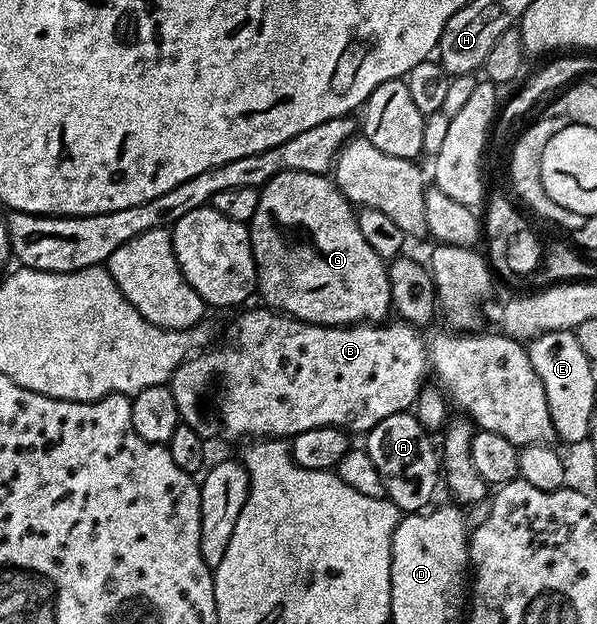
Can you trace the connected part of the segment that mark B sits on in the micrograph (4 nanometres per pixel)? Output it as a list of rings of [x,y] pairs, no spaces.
[[[258,305],[255,311],[246,311],[226,331],[226,340],[222,344],[211,345],[197,353],[191,354],[189,359],[184,360],[174,376],[170,378],[169,388],[174,395],[178,406],[181,422],[196,429],[200,437],[207,441],[213,439],[246,439],[245,441],[261,441],[263,439],[281,439],[293,437],[304,433],[308,429],[317,427],[341,427],[347,433],[365,433],[371,431],[384,417],[392,417],[392,413],[410,411],[418,400],[418,394],[427,382],[426,370],[431,367],[434,370],[437,386],[441,387],[448,396],[449,402],[459,407],[459,412],[465,413],[472,420],[475,428],[492,433],[500,433],[500,437],[508,437],[514,446],[521,449],[527,443],[553,444],[556,439],[554,418],[550,412],[550,406],[544,393],[544,385],[540,385],[540,377],[536,377],[536,369],[532,369],[530,352],[519,340],[505,333],[498,335],[478,335],[482,333],[450,333],[454,335],[438,335],[430,343],[430,355],[426,352],[426,343],[422,340],[423,332],[410,323],[401,321],[383,321],[381,323],[355,323],[353,327],[322,327],[318,323],[305,323],[303,319],[294,319],[291,315],[283,315],[282,312],[267,309]]]

